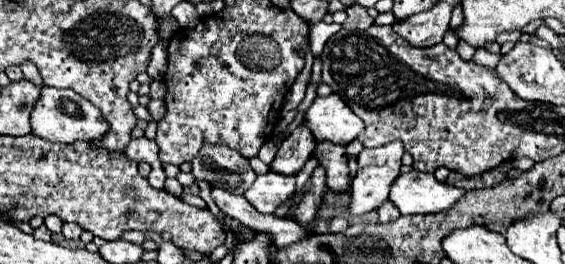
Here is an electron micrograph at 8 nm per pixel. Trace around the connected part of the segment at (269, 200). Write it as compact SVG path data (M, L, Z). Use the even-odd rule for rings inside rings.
M277 173L259 175L249 191L245 191L245 199L259 213L273 213L283 201L287 201L295 191L295 177L285 177Z

